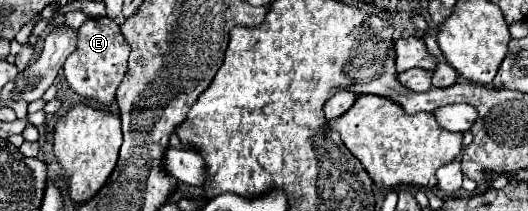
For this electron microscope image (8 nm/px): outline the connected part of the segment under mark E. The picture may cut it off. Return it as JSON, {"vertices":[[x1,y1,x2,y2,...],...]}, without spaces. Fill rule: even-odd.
{"vertices":[[108,16,86,18,86,22,78,30,76,50,64,62,64,76,74,92,86,98,96,98,98,102,110,104,114,100,116,88,120,86,126,70,128,70,130,46,124,40,120,26]]}

